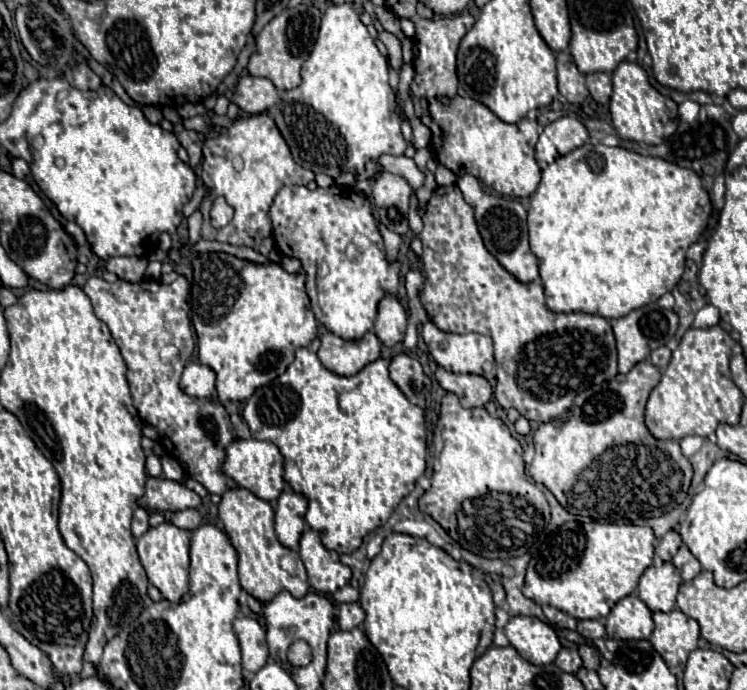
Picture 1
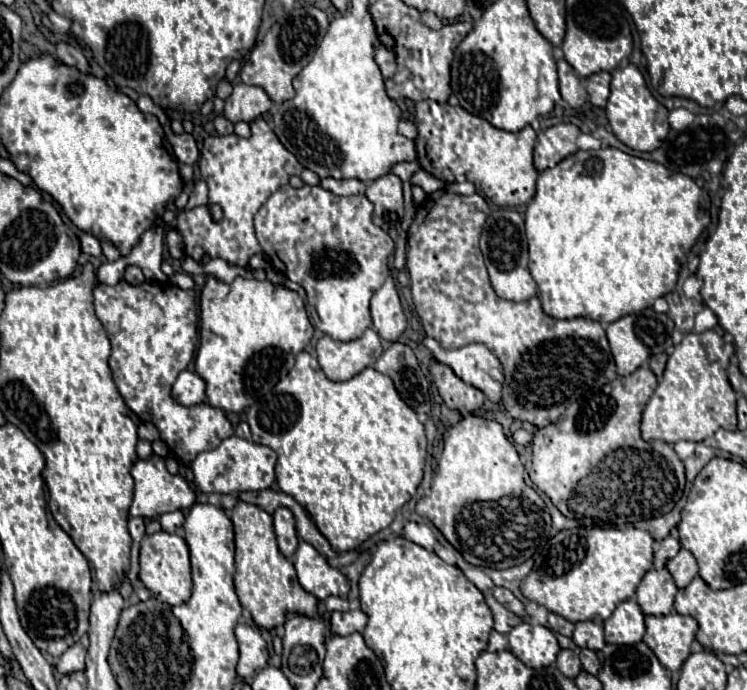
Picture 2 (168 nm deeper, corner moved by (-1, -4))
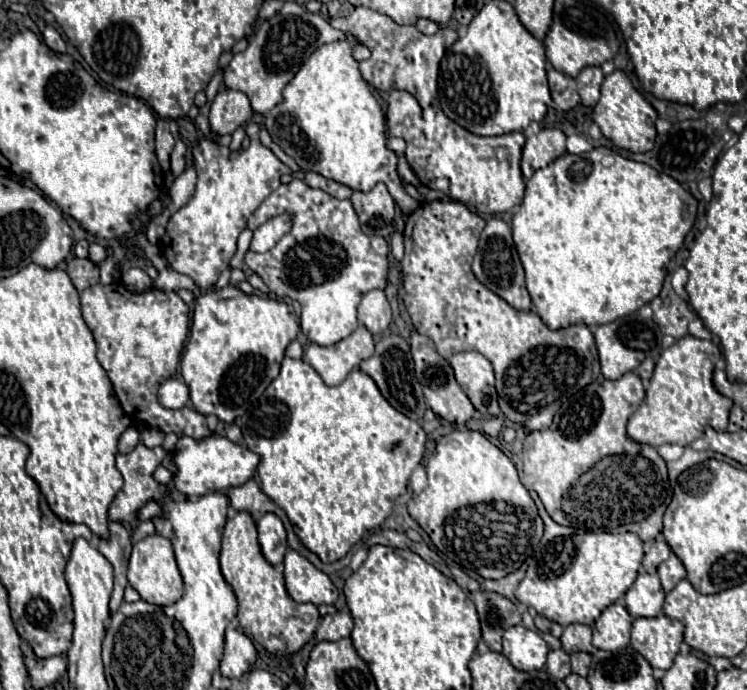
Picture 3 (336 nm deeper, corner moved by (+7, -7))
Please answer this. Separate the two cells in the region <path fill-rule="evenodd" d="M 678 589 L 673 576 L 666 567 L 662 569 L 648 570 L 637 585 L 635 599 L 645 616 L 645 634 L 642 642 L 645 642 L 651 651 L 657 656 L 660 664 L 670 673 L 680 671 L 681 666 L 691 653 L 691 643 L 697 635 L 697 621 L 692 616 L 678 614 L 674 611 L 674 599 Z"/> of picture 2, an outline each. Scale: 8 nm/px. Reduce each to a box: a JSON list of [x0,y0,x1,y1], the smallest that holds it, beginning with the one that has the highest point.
[[635,567,677,616],[642,611,697,673]]

